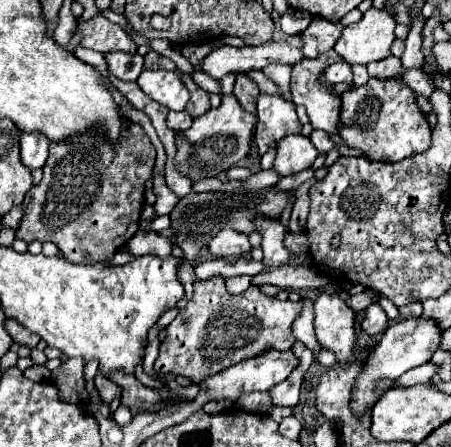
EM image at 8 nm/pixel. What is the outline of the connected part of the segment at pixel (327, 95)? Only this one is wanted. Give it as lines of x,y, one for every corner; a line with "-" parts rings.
334,50
320,54
316,60
304,58
292,68
290,82
292,102
296,106
306,106
310,124
330,134
338,134
340,128
340,98
316,84
316,76
320,76
326,66
340,60
342,58

